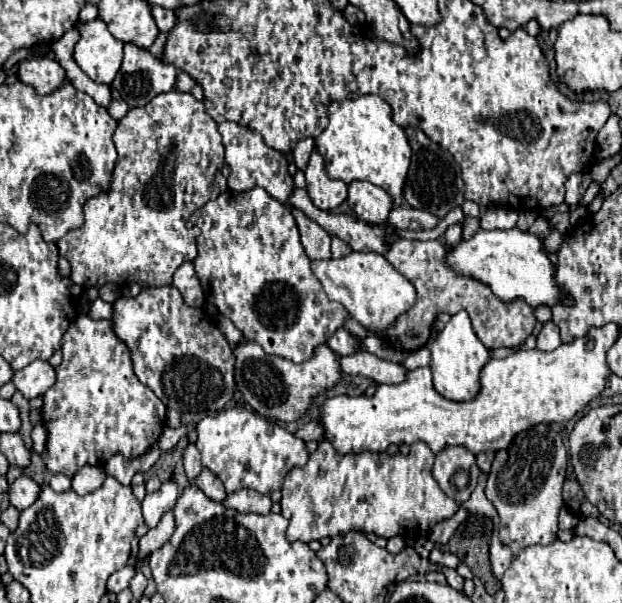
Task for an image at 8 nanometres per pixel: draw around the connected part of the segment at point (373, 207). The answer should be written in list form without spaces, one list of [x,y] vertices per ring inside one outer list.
[[[368,181],[350,183],[346,201],[358,219],[374,225],[390,225],[390,211],[396,207],[392,195]]]

